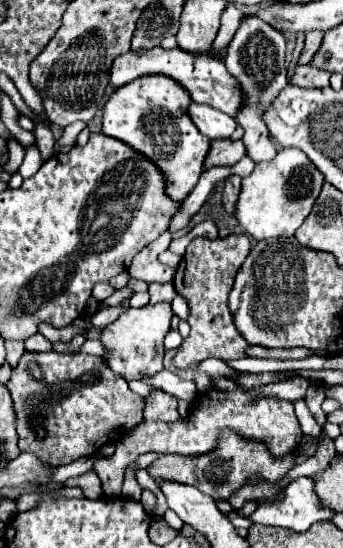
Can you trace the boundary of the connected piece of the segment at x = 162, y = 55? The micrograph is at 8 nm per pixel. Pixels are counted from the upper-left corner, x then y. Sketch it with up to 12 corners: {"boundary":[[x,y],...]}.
{"boundary":[[173,50],[127,52],[109,82],[163,74],[193,102],[233,116],[243,90],[221,60]]}

